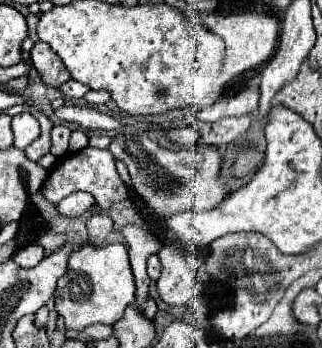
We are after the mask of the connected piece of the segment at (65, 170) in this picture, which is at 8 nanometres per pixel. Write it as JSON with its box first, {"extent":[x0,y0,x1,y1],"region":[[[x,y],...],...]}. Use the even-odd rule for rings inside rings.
{"extent":[41,146,129,208],"region":[[[91,146],[77,152],[77,154],[73,154],[73,156],[69,156],[69,158],[65,158],[61,162],[61,166],[57,170],[53,170],[49,174],[49,178],[43,182],[41,192],[49,202],[55,202],[55,204],[61,202],[65,196],[69,196],[73,192],[89,192],[89,194],[93,194],[93,198],[97,200],[97,204],[101,208],[109,208],[113,202],[129,198],[127,186],[115,170],[113,154],[109,150],[91,148]]]}

